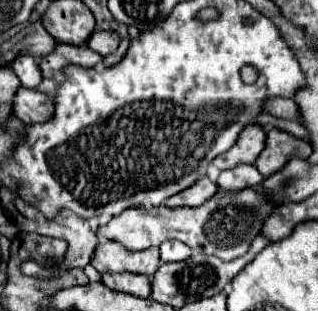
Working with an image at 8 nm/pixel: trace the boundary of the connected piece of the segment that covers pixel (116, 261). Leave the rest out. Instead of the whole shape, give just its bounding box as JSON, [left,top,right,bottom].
[90,242,160,274]

